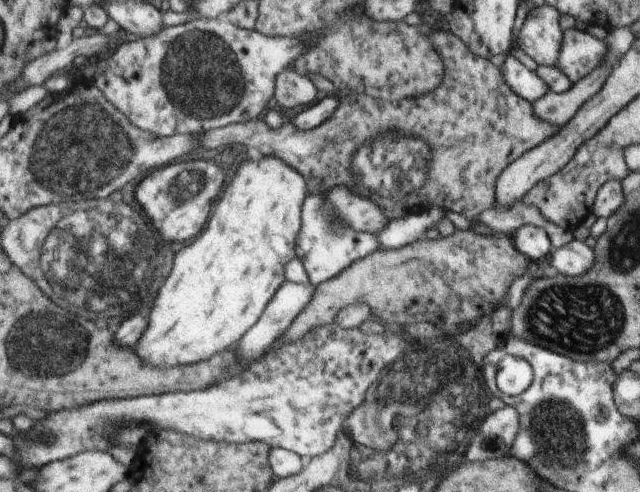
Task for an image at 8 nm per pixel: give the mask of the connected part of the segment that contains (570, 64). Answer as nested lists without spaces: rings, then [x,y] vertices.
[[[574,27],[564,32],[564,44],[557,67],[571,83],[584,80],[587,74],[597,69],[601,58],[603,44],[597,38],[585,38],[585,32]]]

